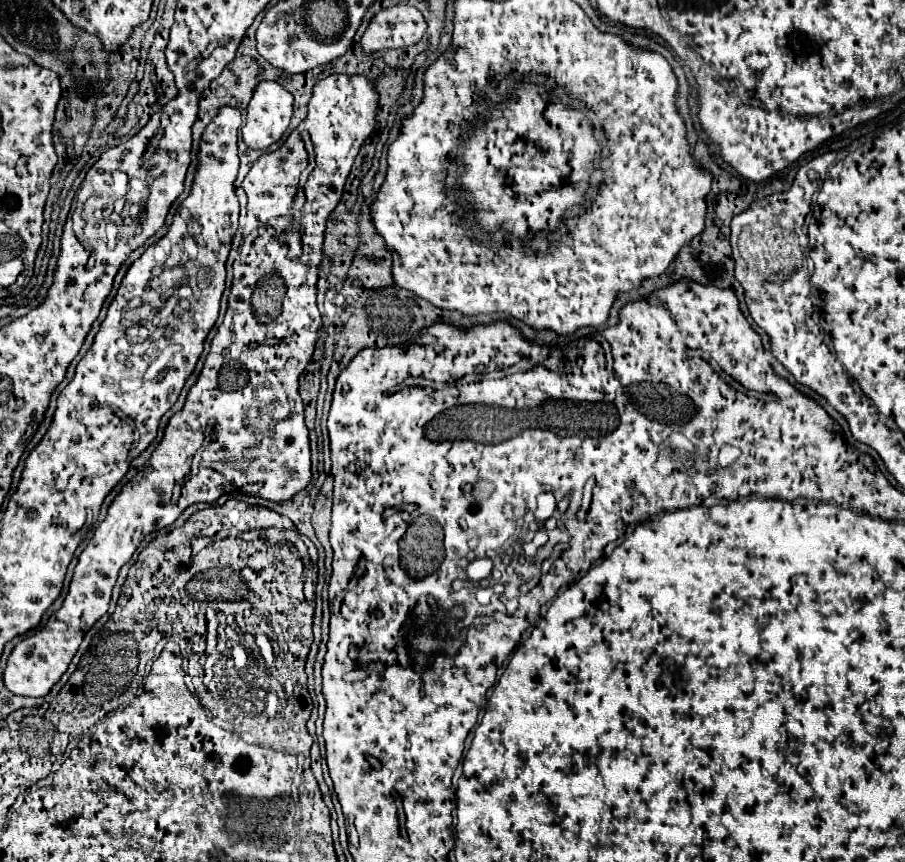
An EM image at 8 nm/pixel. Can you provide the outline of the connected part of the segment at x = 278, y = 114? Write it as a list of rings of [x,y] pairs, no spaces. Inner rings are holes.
[[[258,82],[248,104],[246,126],[242,128],[246,144],[250,148],[264,150],[278,142],[290,124],[292,104],[294,96],[278,82]]]

